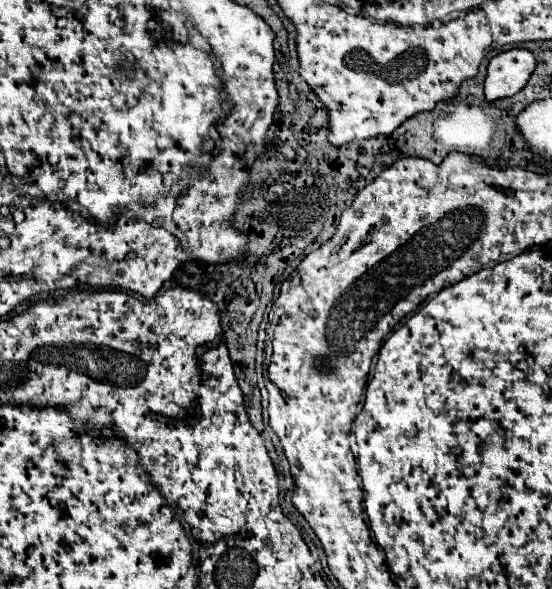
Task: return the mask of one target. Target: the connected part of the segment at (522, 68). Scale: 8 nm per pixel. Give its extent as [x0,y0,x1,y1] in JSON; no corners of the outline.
[484,47,536,101]

